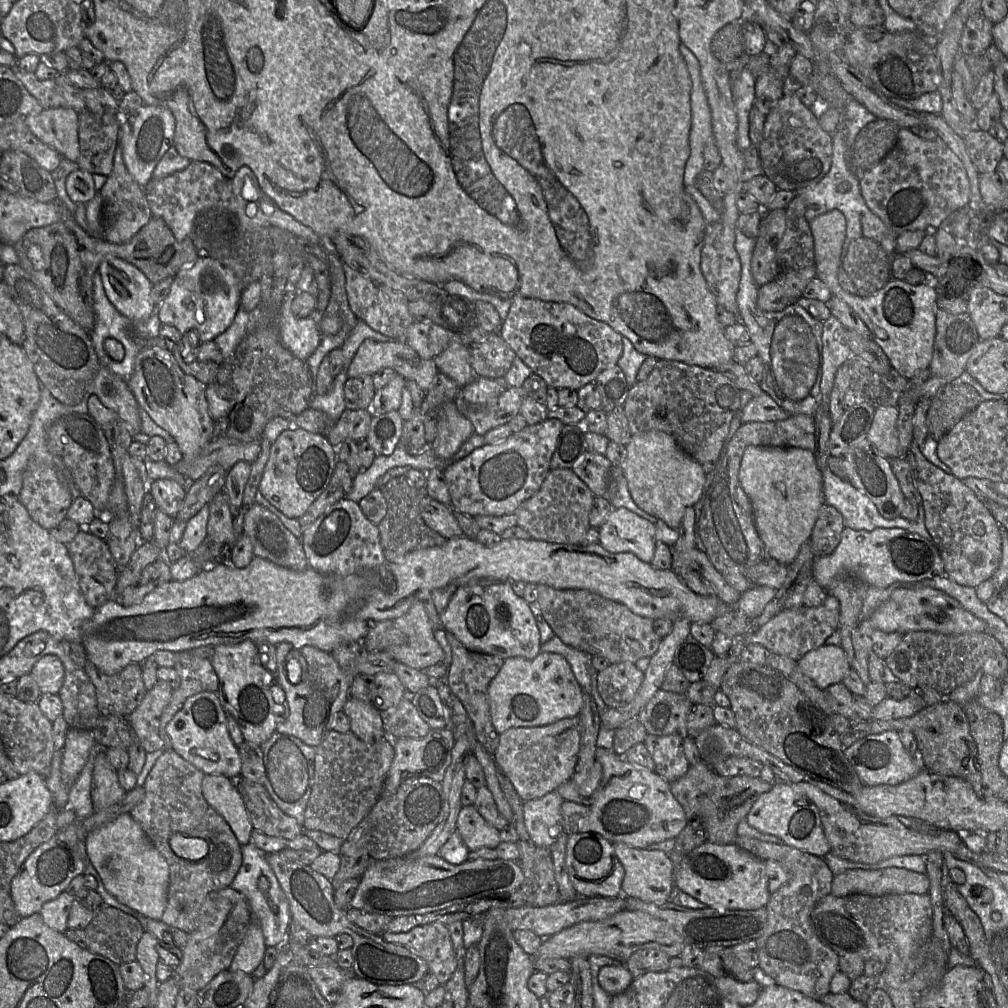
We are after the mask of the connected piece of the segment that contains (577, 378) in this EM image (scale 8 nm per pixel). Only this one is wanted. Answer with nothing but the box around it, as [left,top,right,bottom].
[499,297,623,391]

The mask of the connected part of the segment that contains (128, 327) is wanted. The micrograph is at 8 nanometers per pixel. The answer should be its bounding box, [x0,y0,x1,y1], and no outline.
[89,271,161,380]

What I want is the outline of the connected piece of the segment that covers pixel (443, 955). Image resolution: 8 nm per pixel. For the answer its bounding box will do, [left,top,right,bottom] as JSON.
[381,922,458,985]

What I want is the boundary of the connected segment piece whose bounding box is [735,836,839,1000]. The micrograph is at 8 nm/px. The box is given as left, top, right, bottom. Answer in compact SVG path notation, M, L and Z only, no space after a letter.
M737 836L735 845L760 860L765 861L770 859L779 862L789 875L788 881L770 895L770 899L766 905L766 926L763 934L756 939L759 949L759 967L772 977L776 984L799 991L810 998L820 1000L830 992L831 979L839 971L839 956L818 938L811 920L811 913L816 904L823 897L831 893L834 875L823 857L803 852L786 844L776 844L757 838Z

